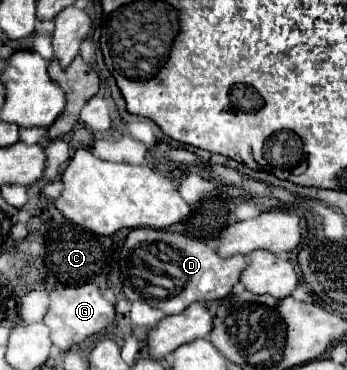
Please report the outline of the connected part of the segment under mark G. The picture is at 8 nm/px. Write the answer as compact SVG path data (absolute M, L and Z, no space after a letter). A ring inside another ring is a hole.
M83 284L79 288L71 288L71 286L55 288L49 294L49 302L51 304L49 304L49 310L47 310L43 322L51 328L51 340L61 352L71 350L73 346L81 344L85 338L101 332L107 324L111 324L115 320L115 306L101 296L101 292L95 284Z

